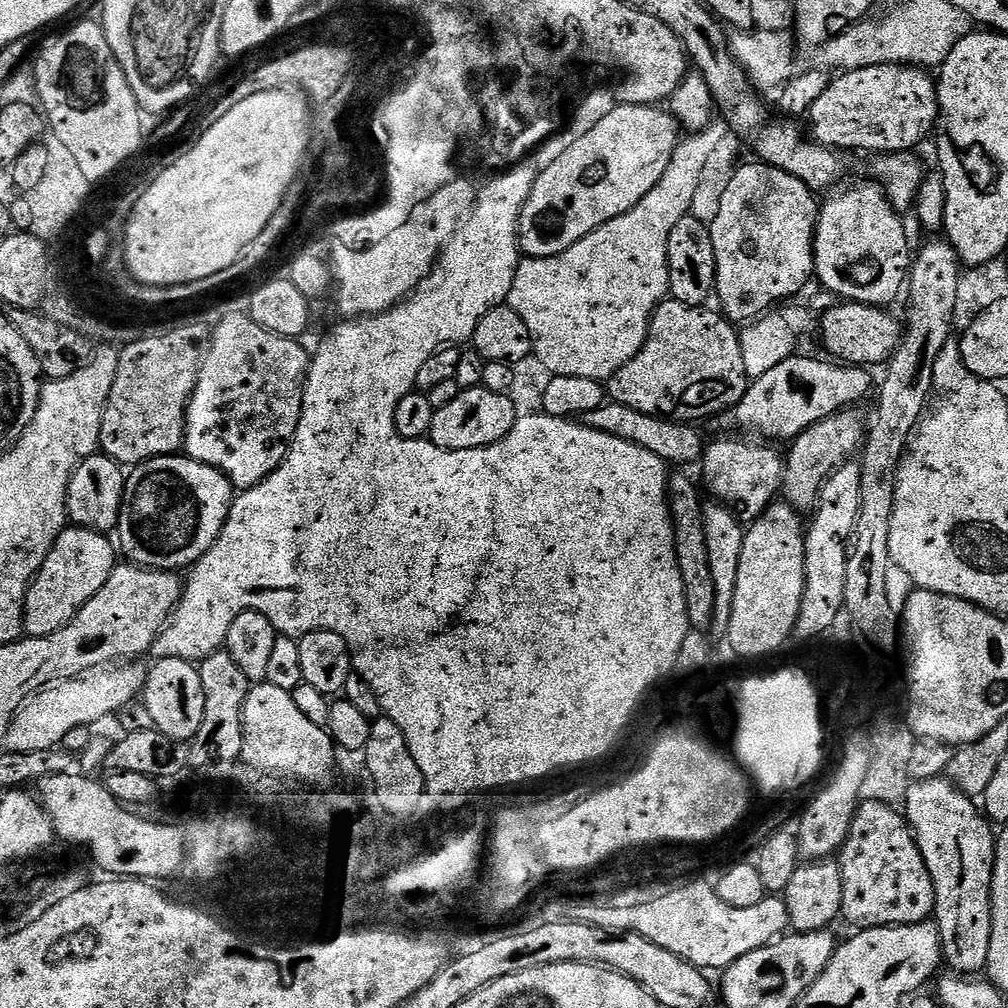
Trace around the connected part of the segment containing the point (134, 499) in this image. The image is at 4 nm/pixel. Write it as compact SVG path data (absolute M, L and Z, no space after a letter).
M184 454L159 456L144 464L137 464L127 473L124 497L120 507L120 522L114 529L118 548L131 563L141 568L155 568L162 572L191 569L214 546L218 534L232 509L232 483L217 468L206 466Z

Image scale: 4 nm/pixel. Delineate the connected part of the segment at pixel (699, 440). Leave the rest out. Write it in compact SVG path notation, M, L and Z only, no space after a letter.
M605 402L598 410L590 410L590 414L582 417L589 428L614 434L614 438L622 438L622 442L634 442L634 446L642 446L642 450L650 450L650 454L658 454L669 465L692 464L701 459L706 447L706 439L699 432L699 427L688 422L665 420L663 416L642 414L638 410L630 410L630 406Z

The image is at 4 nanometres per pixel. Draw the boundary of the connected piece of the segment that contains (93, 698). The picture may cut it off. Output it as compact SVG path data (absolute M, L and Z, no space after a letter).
M124 662L119 666L108 666L103 670L93 670L83 676L76 677L75 680L62 680L59 684L55 686L49 686L33 695L31 699L25 703L24 707L17 712L16 716L12 720L12 725L10 726L10 730L8 731L8 742L6 745L8 752L47 752L49 750L55 749L57 746L60 746L63 740L66 738L68 734L76 727L89 727L95 726L94 724L98 723L99 720L104 720L107 716L115 717L120 711L123 710L125 706L133 703L143 693L144 691L144 681L146 679L145 669L142 667L139 668L139 663L136 662Z

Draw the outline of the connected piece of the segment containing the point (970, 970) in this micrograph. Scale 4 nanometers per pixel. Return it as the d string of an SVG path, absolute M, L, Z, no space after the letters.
M937 778L909 783L902 801L902 812L916 838L916 845L926 862L926 870L934 886L936 910L934 923L940 931L940 944L944 948L943 963L956 974L980 974L988 967L990 954L990 930L992 929L992 875L996 865L997 833L993 825L967 796L947 778Z

